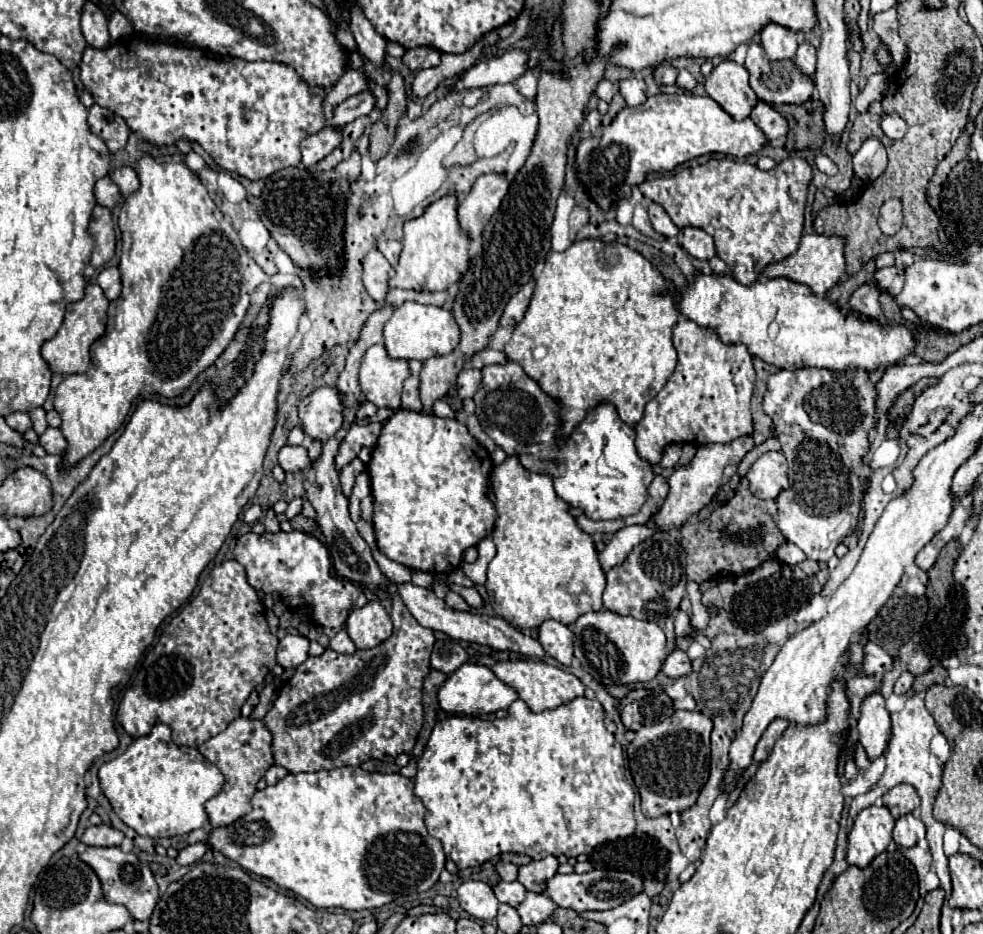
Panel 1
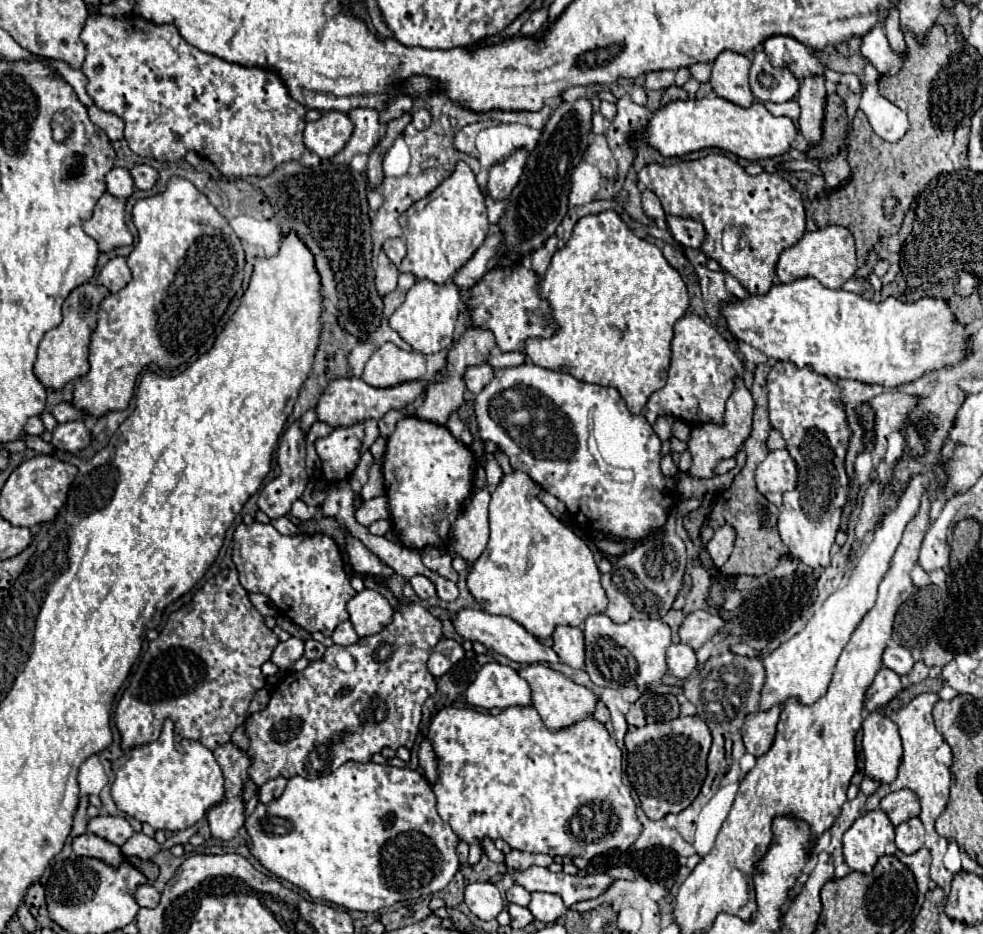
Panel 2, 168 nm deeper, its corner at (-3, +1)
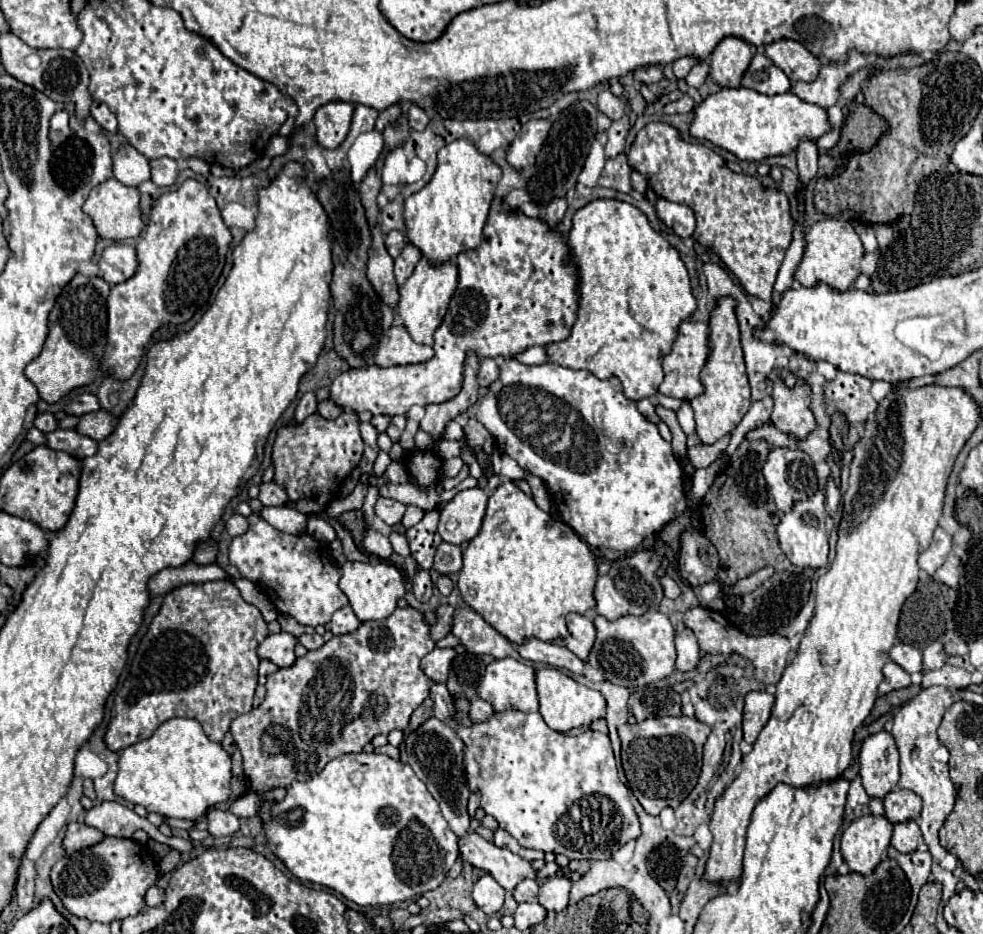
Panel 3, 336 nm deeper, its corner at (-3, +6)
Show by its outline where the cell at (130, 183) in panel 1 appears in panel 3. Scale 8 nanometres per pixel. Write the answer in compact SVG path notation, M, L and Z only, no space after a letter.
M171 158L151 160L151 180L157 186L171 186L171 184L175 184L177 174L179 174L179 168L177 168L175 160L171 160Z

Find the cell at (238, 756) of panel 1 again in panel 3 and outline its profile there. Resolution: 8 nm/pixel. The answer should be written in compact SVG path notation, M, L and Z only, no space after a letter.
M211 810L207 822L211 836L231 836L239 830L239 818L227 810Z

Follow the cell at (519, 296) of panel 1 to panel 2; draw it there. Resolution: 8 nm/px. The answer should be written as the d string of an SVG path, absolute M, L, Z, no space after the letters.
M551 237L551 239L543 245L543 249L539 249L539 251L535 251L535 253L531 255L531 271L533 271L537 277L543 277L543 275L545 275L545 269L549 267L551 257L553 257L555 251L557 251L557 239Z

